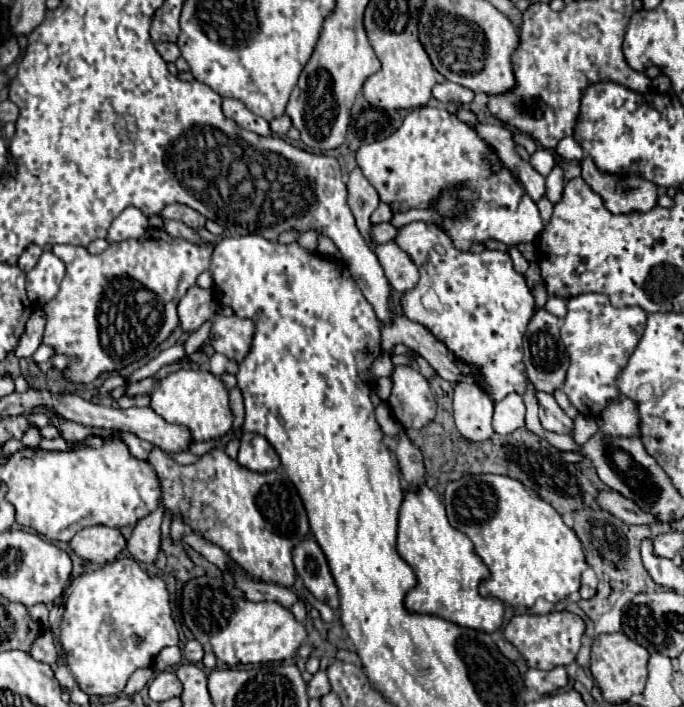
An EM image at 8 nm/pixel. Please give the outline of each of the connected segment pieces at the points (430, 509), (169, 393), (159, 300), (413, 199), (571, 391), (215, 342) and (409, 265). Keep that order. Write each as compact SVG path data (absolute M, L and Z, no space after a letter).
M426 484L404 490L396 550L418 578L418 584L406 596L406 608L410 612L434 614L488 634L502 626L504 604L498 598L482 598L478 594L478 584L488 578L488 568L476 556L468 536L450 526L444 504Z
M178 370L160 380L152 392L152 410L166 422L188 426L194 442L224 436L232 426L232 410L228 404L226 384L208 370Z
M148 228L140 238L130 238L124 242L110 244L102 254L90 254L86 248L62 244L52 248L52 252L64 262L66 276L60 282L56 298L42 306L46 314L44 344L56 354L70 358L64 370L64 378L72 384L92 384L100 374L120 370L128 364L138 362L152 350L156 350L178 326L176 306L196 278L208 270L212 246L200 248L182 238L172 238L162 228Z
M422 106L412 110L388 138L360 146L356 162L392 212L434 208L442 190L454 188L458 214L444 216L442 226L452 238L452 244L462 252L466 252L470 244L486 242L488 238L500 240L506 246L534 242L544 228L538 206L502 162L500 170L492 172L488 160L492 152L472 126L460 122L448 110Z
M580 294L568 300L568 312L560 328L562 342L570 356L564 392L582 416L596 418L608 402L620 398L614 380L624 364L628 364L628 358L644 334L644 326L646 312L640 306L614 308L604 294Z
M216 314L212 322L214 322L210 332L212 348L240 364L252 346L252 336L254 336L252 320L240 318L236 314L234 316Z
M396 242L376 246L374 252L376 252L378 260L380 260L380 266L384 268L384 274L388 278L390 286L396 292L402 294L402 292L416 286L416 282L420 278L420 272L416 268L416 264L412 262L412 258L404 250L400 250L396 246Z

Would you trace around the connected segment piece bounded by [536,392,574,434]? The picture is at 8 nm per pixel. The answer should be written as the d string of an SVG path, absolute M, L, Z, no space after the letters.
M536 392L538 404L540 404L540 422L546 430L558 432L558 434L570 434L574 430L572 420L566 416L566 412L558 406L552 394Z

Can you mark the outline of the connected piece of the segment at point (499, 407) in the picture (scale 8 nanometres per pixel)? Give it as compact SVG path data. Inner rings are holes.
M508 394L494 404L492 426L498 434L510 434L524 426L524 402L520 394Z

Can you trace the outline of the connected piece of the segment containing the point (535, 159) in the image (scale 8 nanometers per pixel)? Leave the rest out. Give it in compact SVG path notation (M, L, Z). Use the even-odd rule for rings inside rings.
M536 150L532 156L530 156L530 164L534 166L536 172L540 172L542 176L548 176L548 172L554 168L554 156L550 150Z

